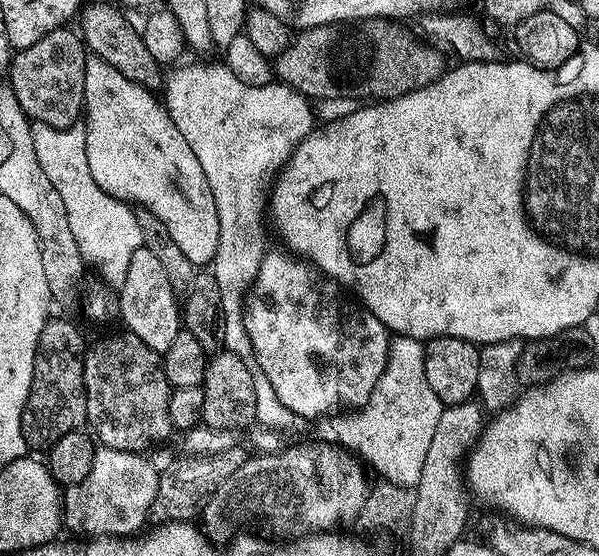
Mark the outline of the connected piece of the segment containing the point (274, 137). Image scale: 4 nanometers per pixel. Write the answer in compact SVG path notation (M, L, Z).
M194 63L191 67L182 67L178 65L173 68L174 71L165 76L164 92L166 91L166 99L164 98L164 106L170 112L172 121L176 125L176 129L180 129L180 133L184 133L184 141L188 141L188 146L192 148L192 153L196 153L196 161L200 161L200 169L204 169L204 177L208 177L208 185L212 189L212 197L216 201L216 217L220 217L219 240L217 242L214 260L210 264L210 272L216 277L218 289L220 290L221 310L223 311L223 346L225 350L236 353L246 362L253 360L253 351L251 349L251 341L244 329L242 309L244 306L245 294L249 290L251 284L254 283L255 275L259 271L260 261L263 259L267 245L264 229L266 227L265 219L268 219L268 200L271 198L271 188L275 186L276 180L280 172L286 167L291 155L294 154L296 148L306 140L306 136L315 130L314 111L311 100L301 95L299 91L293 91L287 83L271 81L268 85L260 85L253 87L244 81L240 81L240 77L236 77L236 73L232 73L225 65L218 67L201 67L200 64Z

